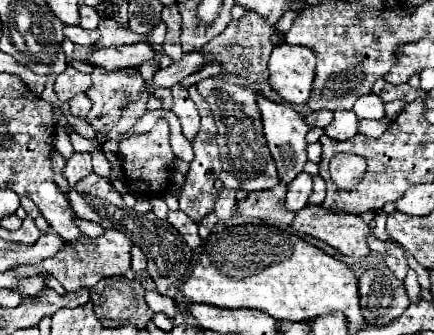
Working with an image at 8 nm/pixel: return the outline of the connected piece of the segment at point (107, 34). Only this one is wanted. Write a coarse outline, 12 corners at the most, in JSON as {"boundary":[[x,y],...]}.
{"boundary":[[113,16],[101,18],[101,38],[95,48],[121,46],[149,40],[135,34]]}

